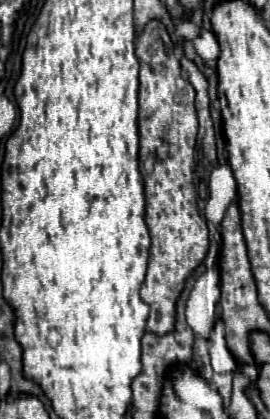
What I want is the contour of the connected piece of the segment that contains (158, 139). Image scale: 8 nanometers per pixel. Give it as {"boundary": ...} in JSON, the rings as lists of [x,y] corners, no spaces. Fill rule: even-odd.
{"boundary":[[[150,22],[138,36],[136,58],[140,62],[138,162],[146,190],[146,226],[152,238],[148,272],[140,296],[150,306],[148,330],[156,336],[164,336],[176,328],[176,302],[186,280],[208,254],[208,228],[196,208],[194,188],[194,144],[198,134],[194,108],[196,92],[192,84],[182,78],[174,44],[160,22]],[[158,148],[168,150],[166,160],[156,158]]]}

